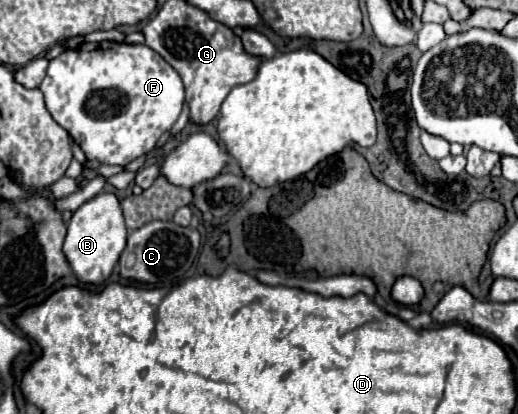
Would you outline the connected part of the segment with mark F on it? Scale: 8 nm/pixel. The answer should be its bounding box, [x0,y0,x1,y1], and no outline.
[39,42,185,166]

